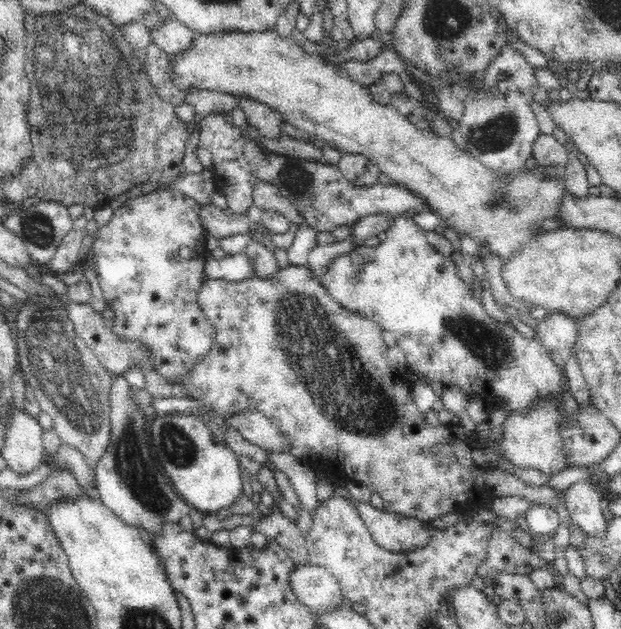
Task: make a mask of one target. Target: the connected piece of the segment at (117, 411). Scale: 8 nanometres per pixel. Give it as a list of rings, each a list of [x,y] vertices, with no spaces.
[[[122,375],[112,377],[110,396],[110,419],[109,419],[109,444],[96,465],[96,487],[100,494],[101,502],[110,509],[116,517],[119,517],[129,526],[142,527],[149,535],[153,536],[161,532],[161,525],[166,522],[178,523],[182,517],[190,513],[188,504],[173,491],[168,478],[160,465],[156,465],[152,453],[150,453],[150,441],[146,433],[146,415],[136,405],[136,401],[130,399],[132,387]]]

